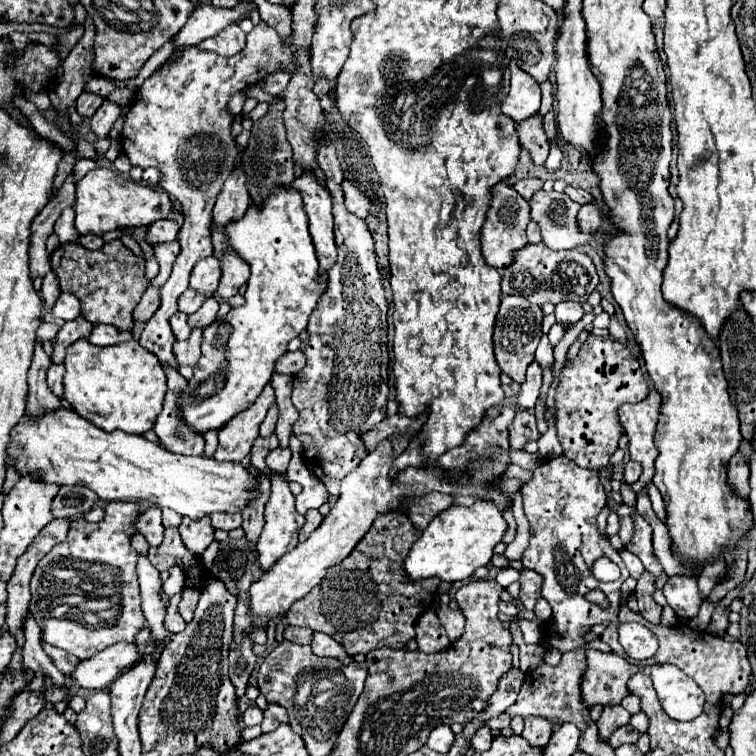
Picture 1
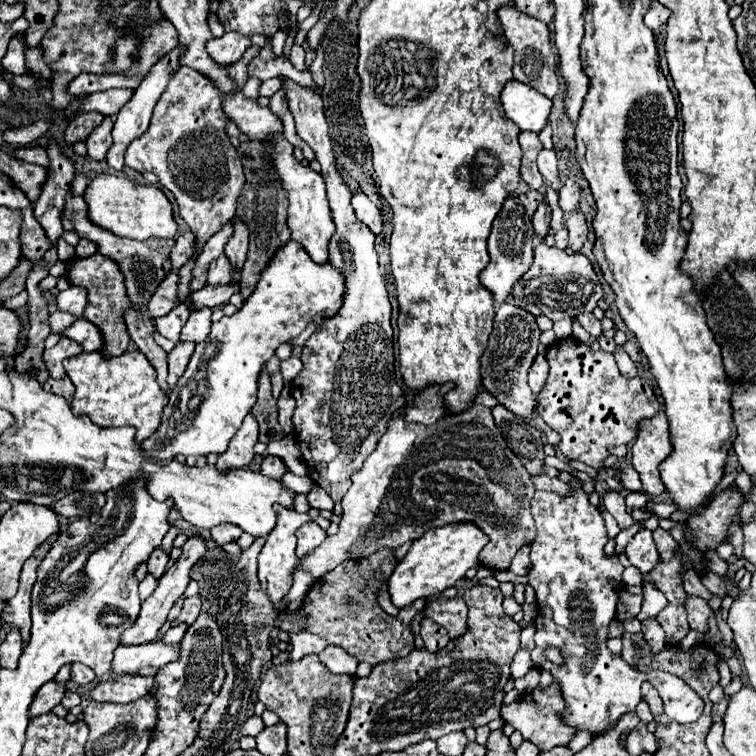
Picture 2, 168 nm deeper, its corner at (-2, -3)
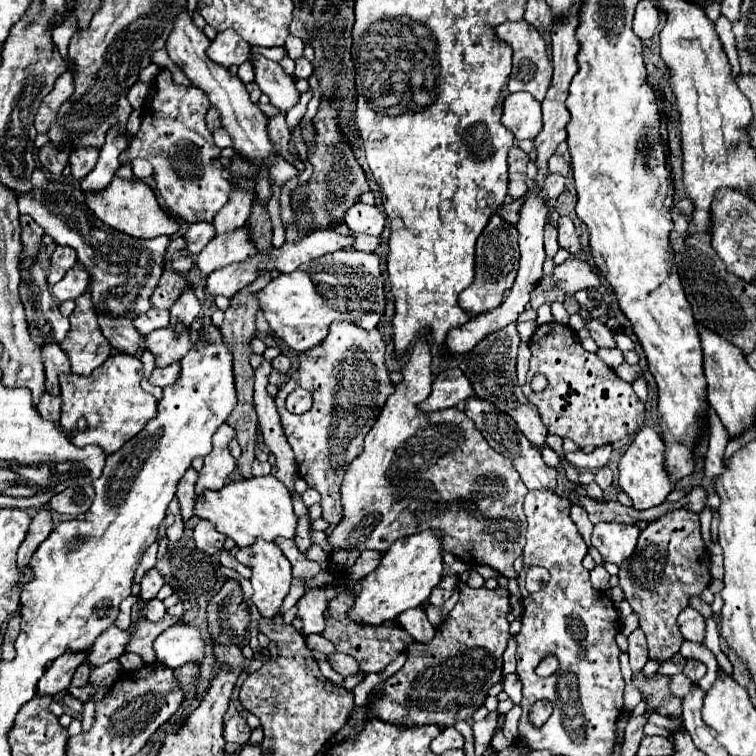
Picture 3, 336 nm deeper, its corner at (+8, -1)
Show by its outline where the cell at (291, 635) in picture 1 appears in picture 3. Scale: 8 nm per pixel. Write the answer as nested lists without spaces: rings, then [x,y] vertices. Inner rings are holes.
[[[311,634],[307,636],[307,648],[309,650],[317,650],[317,652],[323,652],[323,654],[333,654],[335,652],[335,646],[325,640],[321,634]]]

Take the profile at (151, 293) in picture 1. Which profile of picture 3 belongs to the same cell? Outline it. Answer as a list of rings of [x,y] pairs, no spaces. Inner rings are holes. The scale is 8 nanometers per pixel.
[[[165,270],[161,274],[161,280],[157,284],[155,294],[151,296],[151,306],[157,310],[169,310],[173,302],[179,298],[181,290],[185,286],[185,276],[173,270]]]

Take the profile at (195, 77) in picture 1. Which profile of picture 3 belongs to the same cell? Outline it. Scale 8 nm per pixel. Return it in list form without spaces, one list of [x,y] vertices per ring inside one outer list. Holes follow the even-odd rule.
[[[161,70],[155,78],[155,94],[143,112],[141,128],[127,150],[121,152],[121,164],[135,158],[151,162],[155,184],[167,208],[175,218],[187,224],[211,222],[221,206],[225,206],[231,192],[231,182],[223,178],[221,148],[215,146],[213,134],[205,126],[209,106],[203,90],[175,84],[173,74]]]

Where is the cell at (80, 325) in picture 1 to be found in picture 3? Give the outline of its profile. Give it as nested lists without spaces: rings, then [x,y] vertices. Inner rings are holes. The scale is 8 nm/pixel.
[[[43,344],[41,346],[41,356],[45,364],[45,386],[49,392],[59,394],[59,374],[69,374],[69,354],[61,350],[59,344]]]

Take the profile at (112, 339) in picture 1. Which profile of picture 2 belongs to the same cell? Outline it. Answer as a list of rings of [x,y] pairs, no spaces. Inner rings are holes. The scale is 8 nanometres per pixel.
[[[75,320],[75,324],[65,328],[61,334],[65,338],[81,344],[83,352],[97,352],[103,344],[103,340],[99,336],[99,330],[89,320]]]

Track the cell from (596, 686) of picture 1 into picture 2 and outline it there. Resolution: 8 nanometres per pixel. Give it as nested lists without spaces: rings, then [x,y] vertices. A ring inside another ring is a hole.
[[[575,478],[571,484],[571,494],[559,496],[555,492],[541,492],[537,490],[531,500],[531,512],[537,524],[537,538],[531,544],[531,570],[529,570],[529,584],[535,588],[537,594],[537,618],[535,618],[535,650],[531,652],[533,666],[537,670],[547,670],[553,676],[553,682],[561,686],[561,694],[565,700],[565,710],[561,712],[561,720],[575,728],[587,730],[593,736],[609,732],[623,714],[633,712],[641,702],[641,682],[645,680],[643,672],[633,670],[619,654],[613,654],[607,648],[609,638],[609,624],[617,614],[617,600],[619,594],[611,586],[609,578],[619,580],[623,574],[623,566],[619,564],[617,556],[605,556],[603,546],[607,544],[607,530],[601,518],[599,508],[589,502],[587,492],[581,488],[581,482]],[[545,646],[557,646],[563,652],[565,664],[553,666],[543,658]]]

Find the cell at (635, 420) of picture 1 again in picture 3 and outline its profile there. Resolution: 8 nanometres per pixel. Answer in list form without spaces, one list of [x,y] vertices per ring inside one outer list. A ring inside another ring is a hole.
[[[643,426],[633,438],[633,442],[627,446],[625,454],[621,456],[619,486],[631,496],[635,510],[647,510],[651,506],[659,506],[661,502],[665,502],[667,494],[673,490],[673,484],[667,478],[665,468],[663,468],[663,458],[665,458],[663,454],[665,454],[665,446],[663,446],[661,436],[653,428]]]

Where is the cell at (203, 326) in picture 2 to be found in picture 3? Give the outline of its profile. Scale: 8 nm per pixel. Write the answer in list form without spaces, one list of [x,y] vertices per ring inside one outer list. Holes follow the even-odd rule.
[[[177,322],[145,336],[145,346],[155,354],[157,366],[167,366],[181,360],[191,350],[189,326]]]

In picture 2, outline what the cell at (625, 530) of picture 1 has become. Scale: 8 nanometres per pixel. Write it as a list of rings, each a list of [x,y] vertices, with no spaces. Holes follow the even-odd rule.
[[[607,492],[603,496],[603,508],[617,520],[621,530],[629,528],[635,522],[633,516],[629,516],[625,510],[625,496],[621,492]]]

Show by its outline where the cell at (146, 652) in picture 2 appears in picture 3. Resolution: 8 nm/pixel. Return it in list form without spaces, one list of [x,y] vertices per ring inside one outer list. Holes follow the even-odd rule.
[[[175,624],[161,632],[153,642],[153,650],[157,662],[169,668],[179,668],[185,662],[201,664],[205,652],[201,632],[191,628],[189,624]]]

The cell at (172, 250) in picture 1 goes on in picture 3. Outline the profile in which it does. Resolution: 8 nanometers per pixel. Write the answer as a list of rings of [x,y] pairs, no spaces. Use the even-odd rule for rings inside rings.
[[[211,222],[191,224],[185,232],[185,252],[189,256],[197,256],[213,236],[215,236],[215,228]]]

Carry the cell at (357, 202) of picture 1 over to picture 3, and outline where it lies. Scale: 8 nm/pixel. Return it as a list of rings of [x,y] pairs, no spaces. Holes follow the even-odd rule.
[[[357,202],[345,212],[345,224],[349,226],[351,232],[365,232],[371,236],[379,236],[383,232],[385,218],[377,206]]]

